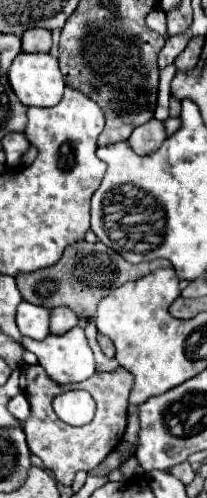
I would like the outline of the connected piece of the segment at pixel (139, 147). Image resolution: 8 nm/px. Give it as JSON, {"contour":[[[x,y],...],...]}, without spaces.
{"contour":[[[149,120],[147,124],[143,126],[137,126],[129,138],[129,148],[135,152],[135,154],[153,154],[165,140],[165,128],[163,128],[163,122],[159,120]]]}

